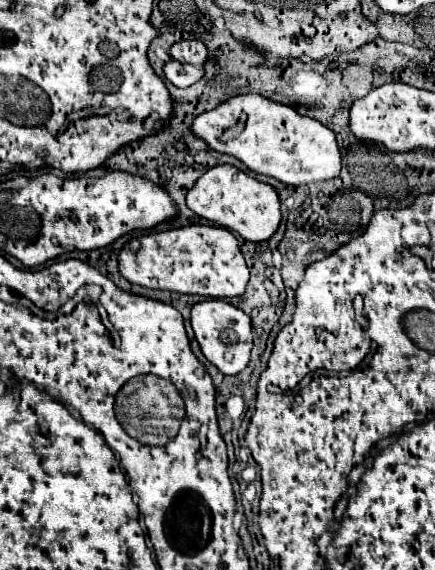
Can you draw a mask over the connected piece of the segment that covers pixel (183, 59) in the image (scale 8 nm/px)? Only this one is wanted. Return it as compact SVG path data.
M180 41L172 45L170 57L180 63L190 63L190 65L200 67L202 61L206 61L208 57L208 49L202 41Z

